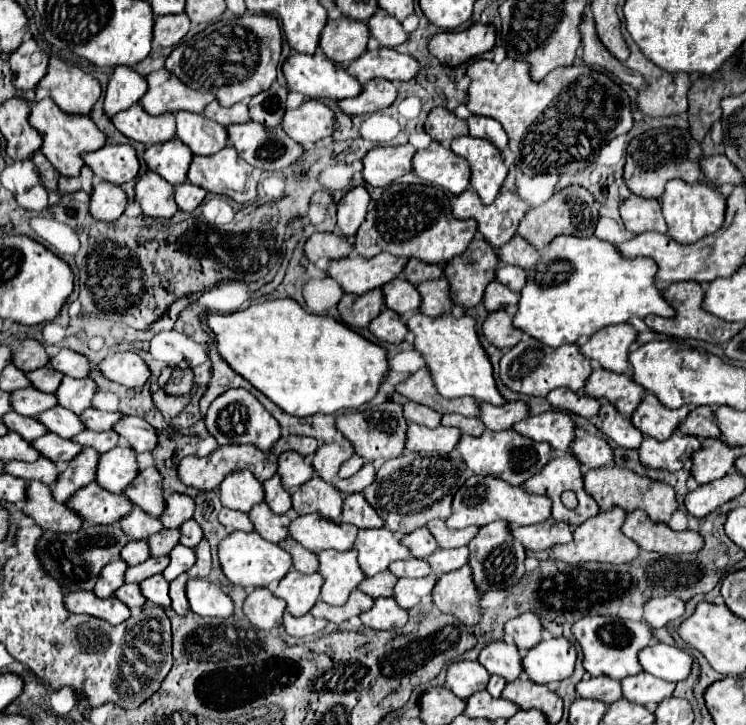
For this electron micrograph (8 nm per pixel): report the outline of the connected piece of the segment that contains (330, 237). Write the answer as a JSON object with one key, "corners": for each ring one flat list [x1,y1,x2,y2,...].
{"corners":[[314,233,304,243,304,255,312,263,316,263,322,257,342,259,342,257,348,257,350,251,352,251,352,245,344,241,344,237,334,235,334,233]]}

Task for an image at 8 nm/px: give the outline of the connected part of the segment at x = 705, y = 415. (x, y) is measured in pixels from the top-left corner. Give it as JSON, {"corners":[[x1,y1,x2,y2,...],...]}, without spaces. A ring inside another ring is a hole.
{"corners":[[710,407,692,409,688,417,678,425,678,431,684,435,696,435,696,437,720,437,720,429,714,423,714,415]]}

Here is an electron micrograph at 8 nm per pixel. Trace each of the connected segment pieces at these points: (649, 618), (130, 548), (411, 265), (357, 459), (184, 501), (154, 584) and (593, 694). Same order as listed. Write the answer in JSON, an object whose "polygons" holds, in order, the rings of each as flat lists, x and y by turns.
{"polygons":[[[668,595,662,599,650,599,644,609,646,609,644,621,650,623,652,629,660,629,660,627,668,625,670,621,682,617,686,611,686,603,678,597]],[[128,541,120,553,122,561,126,561,130,567,138,565,148,559,148,543,146,541]],[[410,259,404,265,404,279,410,281,412,285,418,285,428,279,440,279,440,277,442,277,440,265,424,265,422,261,416,261,416,259]],[[352,455,348,461,344,461,344,465,340,467,340,471,338,471,338,477,352,477,354,473,358,473,360,471,360,467,364,465,364,459,360,457,360,455]],[[166,493,164,495,164,513,160,515,160,521,168,529,178,529,184,521,192,519,194,515,194,499,180,493]],[[152,575,148,577,144,583,140,583,140,589,142,589,142,595,154,603,154,605,160,605,164,609,170,607,170,597,168,597,168,581,162,577,162,575]],[[584,677,578,683,576,691,578,691,578,697,598,699,598,701,604,701,606,705,622,699,620,681,610,679,610,677]]]}

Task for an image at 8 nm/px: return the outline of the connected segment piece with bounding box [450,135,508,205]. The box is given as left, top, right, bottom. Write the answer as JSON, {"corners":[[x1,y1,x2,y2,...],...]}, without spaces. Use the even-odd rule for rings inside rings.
{"corners":[[470,135,456,137,452,141,450,149,452,149,452,153,456,153,468,161,470,171,472,171,470,187,476,189,476,193,484,205,490,205,496,199,496,195,508,175,502,153,488,141,474,139]]}

